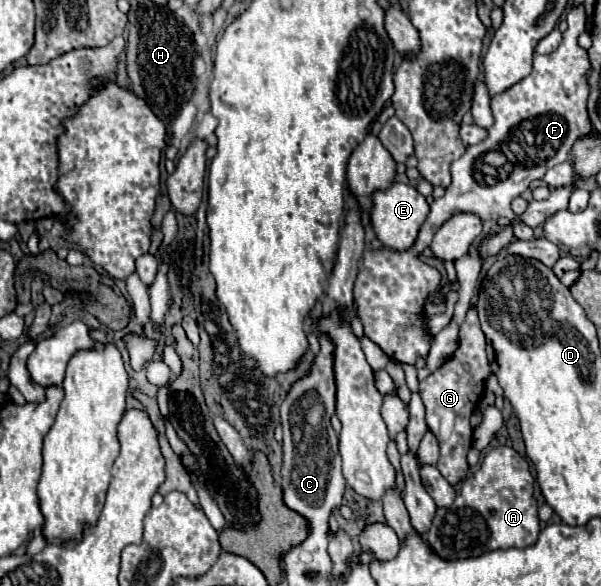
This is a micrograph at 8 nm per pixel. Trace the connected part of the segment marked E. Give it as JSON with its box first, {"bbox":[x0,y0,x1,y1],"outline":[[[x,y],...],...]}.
{"bbox":[369,183,429,251],"outline":[[[393,183],[385,191],[375,191],[371,199],[373,199],[373,207],[369,215],[371,215],[371,225],[377,239],[389,249],[397,249],[397,251],[409,249],[417,239],[417,231],[425,221],[425,215],[429,213],[429,205],[425,197],[419,195],[417,189],[407,183]]]}

